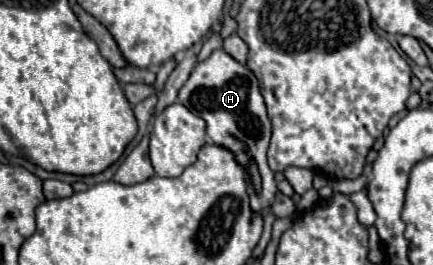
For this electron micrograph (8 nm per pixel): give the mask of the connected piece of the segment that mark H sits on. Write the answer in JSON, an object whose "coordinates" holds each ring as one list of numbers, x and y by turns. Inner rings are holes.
{"coordinates":[[217,49,211,53,209,59,195,65,195,69,191,71,191,77,187,79,187,83,179,91,179,101,191,113,199,115,207,123,209,141,235,151,239,163,247,163,249,155,255,159,259,173,261,173,263,189,261,189,261,193,255,193,253,189,249,189,251,209,263,211,265,207,269,207,275,193,277,193,275,175,267,165,267,147,269,147,269,139,271,139,271,123,267,119,265,103,263,103,255,75,245,65,237,63,231,55,227,55,223,49],[243,147,249,147,249,153,245,153]]}

